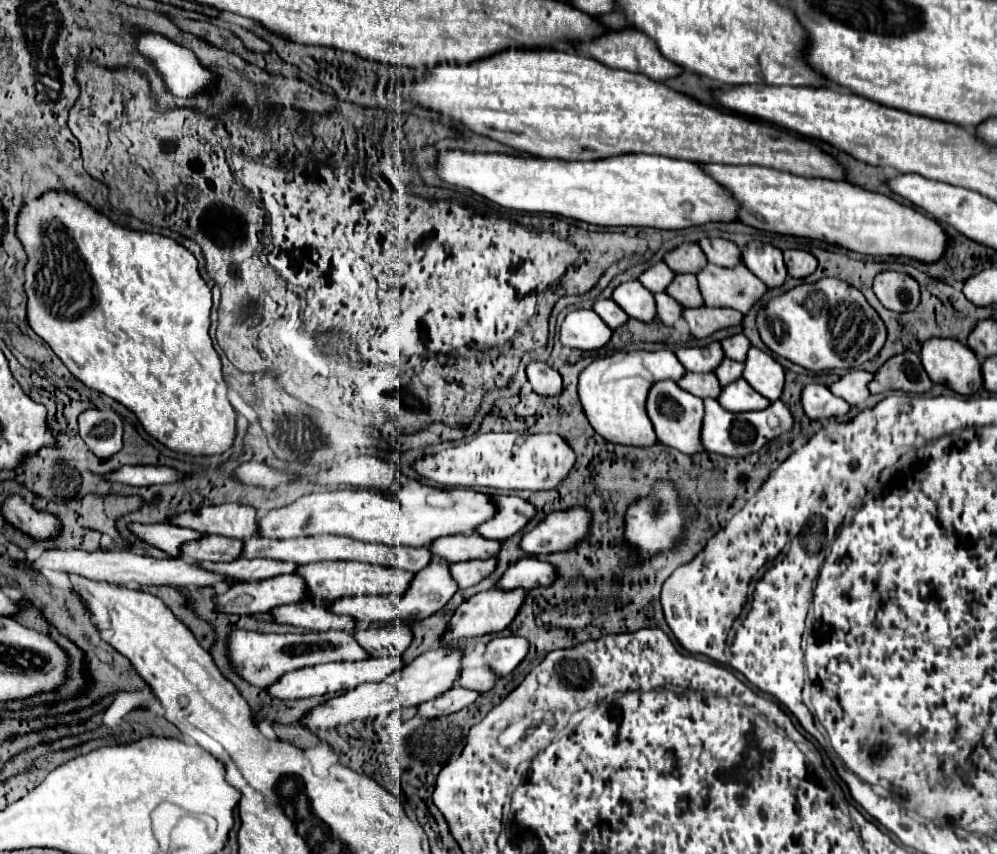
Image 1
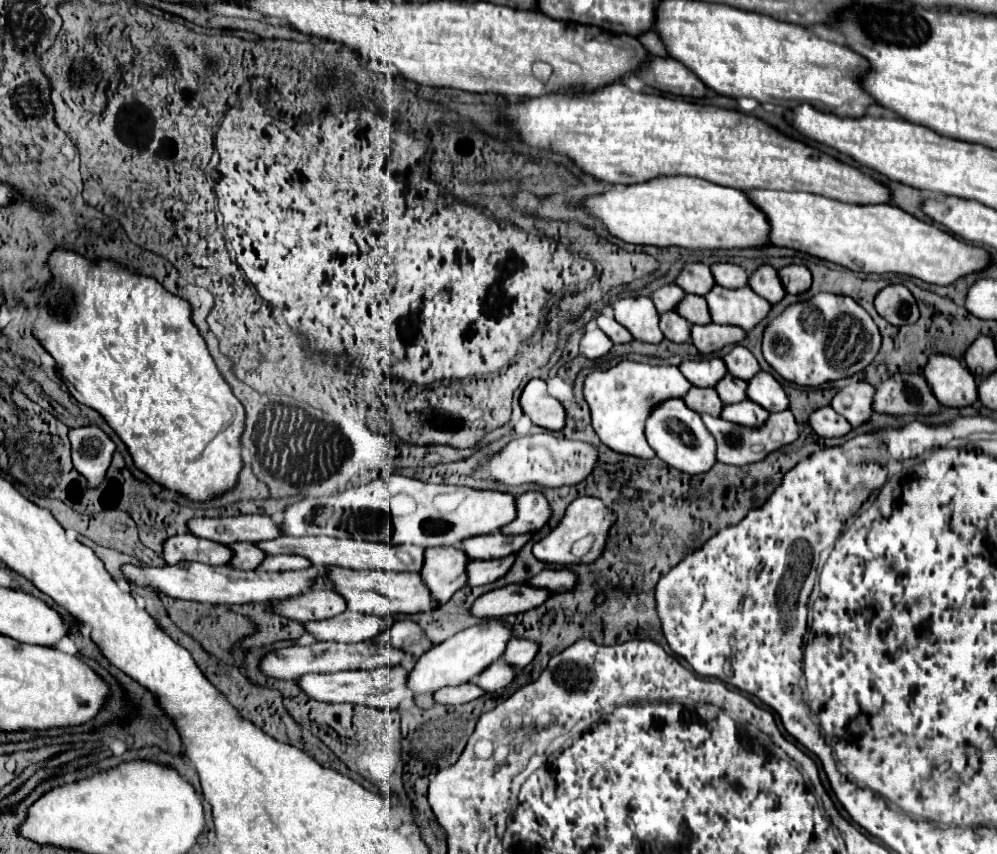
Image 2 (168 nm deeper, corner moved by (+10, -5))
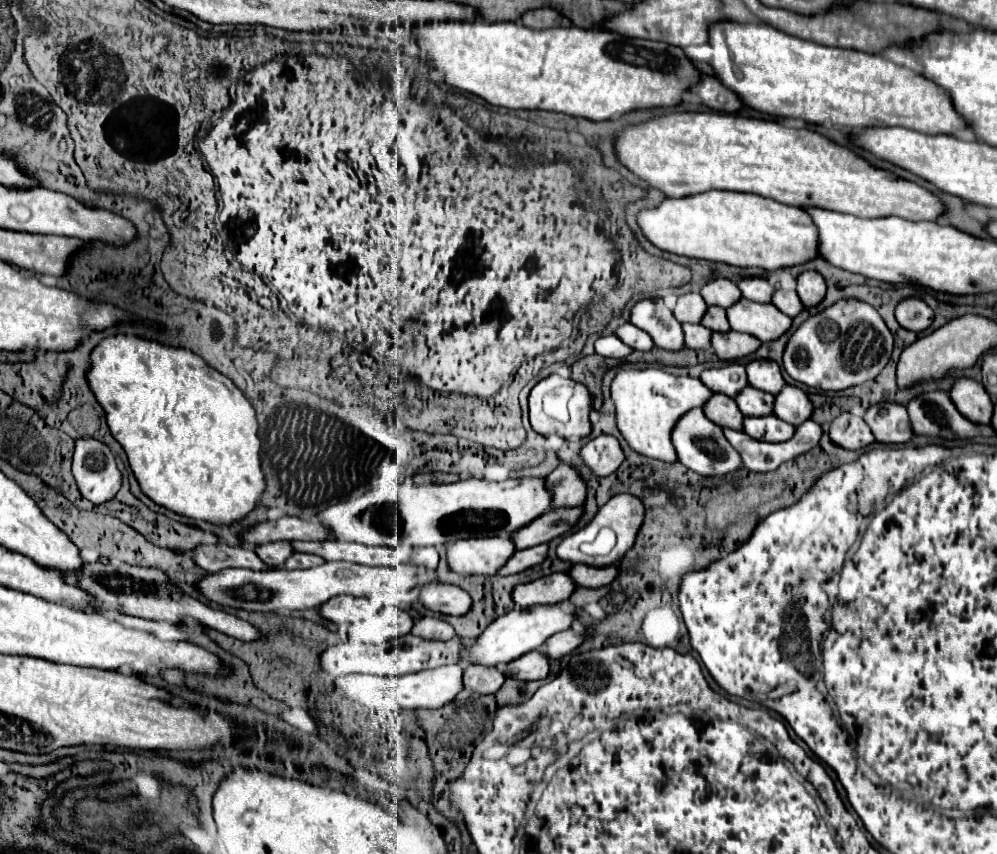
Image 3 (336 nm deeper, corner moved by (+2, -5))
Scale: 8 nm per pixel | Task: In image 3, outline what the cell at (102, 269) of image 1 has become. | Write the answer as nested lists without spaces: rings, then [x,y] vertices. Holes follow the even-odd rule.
[[[124,334],[108,336],[92,352],[88,380],[106,412],[112,436],[122,444],[142,492],[152,502],[172,510],[174,514],[220,526],[240,522],[256,508],[266,490],[264,472],[260,468],[262,442],[258,438],[256,412],[244,394],[226,376],[220,376],[220,372],[210,368],[200,356],[152,340]]]

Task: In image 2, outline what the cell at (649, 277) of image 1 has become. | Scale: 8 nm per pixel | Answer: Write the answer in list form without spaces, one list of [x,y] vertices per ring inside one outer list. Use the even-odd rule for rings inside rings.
[[[666,284],[666,286],[660,286],[658,290],[654,290],[650,294],[650,300],[654,302],[654,306],[656,306],[658,312],[666,312],[666,310],[674,310],[676,304],[678,304],[678,300],[684,298],[684,294],[686,292],[680,286]]]

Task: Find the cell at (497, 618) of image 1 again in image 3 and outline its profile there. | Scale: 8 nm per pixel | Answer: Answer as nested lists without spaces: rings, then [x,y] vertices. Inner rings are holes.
[[[558,572],[528,584],[520,584],[514,590],[512,598],[516,606],[528,608],[534,604],[556,604],[556,602],[568,600],[574,590],[576,590],[576,582],[568,574]]]

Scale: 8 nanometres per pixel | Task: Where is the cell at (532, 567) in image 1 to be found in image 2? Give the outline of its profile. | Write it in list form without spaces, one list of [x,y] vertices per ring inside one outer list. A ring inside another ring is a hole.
[[[546,568],[540,574],[528,578],[526,584],[532,588],[544,588],[548,592],[566,592],[568,588],[572,588],[572,580],[576,580],[576,576],[572,576],[568,568],[562,568],[562,570]]]

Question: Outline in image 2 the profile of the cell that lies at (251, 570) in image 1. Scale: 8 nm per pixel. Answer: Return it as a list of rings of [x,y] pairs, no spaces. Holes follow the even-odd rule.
[[[266,556],[262,564],[256,568],[256,572],[292,572],[292,570],[304,570],[310,562],[302,556]]]

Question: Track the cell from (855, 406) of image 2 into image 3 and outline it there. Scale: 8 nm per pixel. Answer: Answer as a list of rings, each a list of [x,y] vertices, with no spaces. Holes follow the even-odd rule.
[[[884,402],[870,406],[864,414],[864,422],[870,426],[880,444],[906,444],[914,436],[908,412],[900,404]]]

